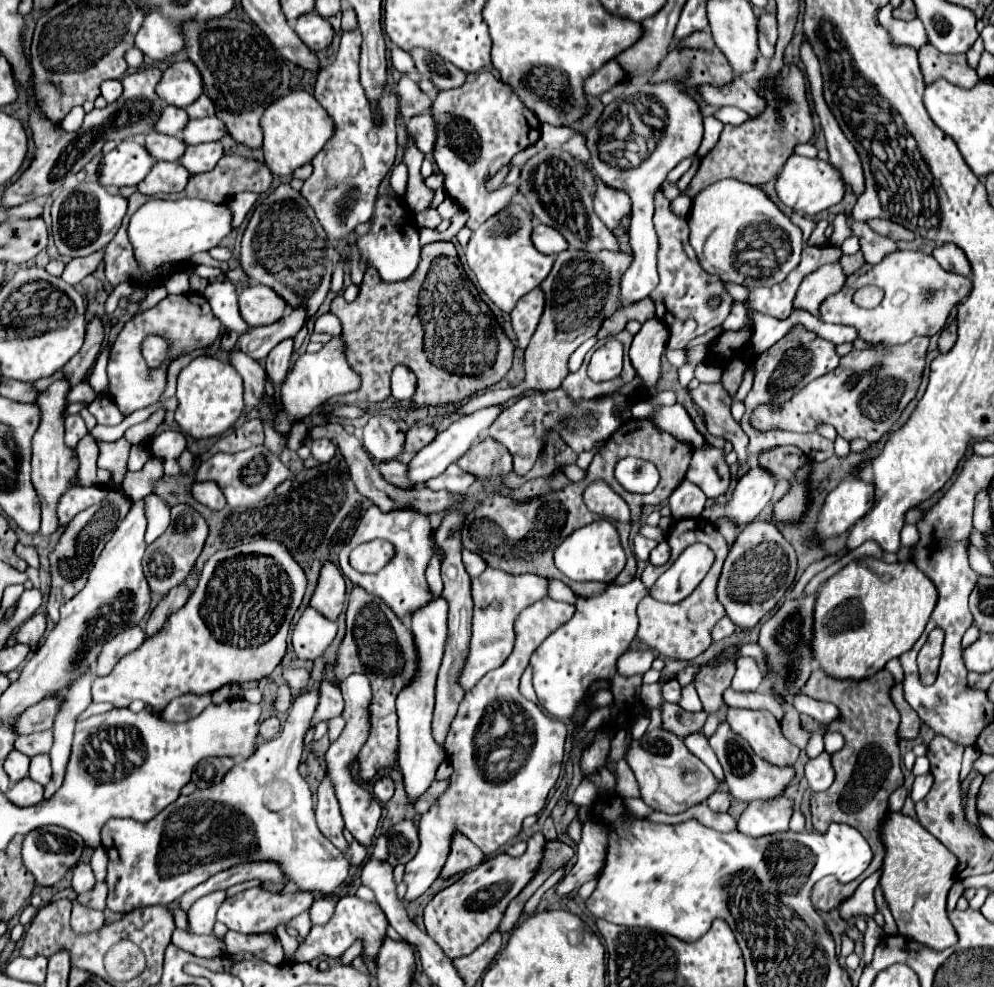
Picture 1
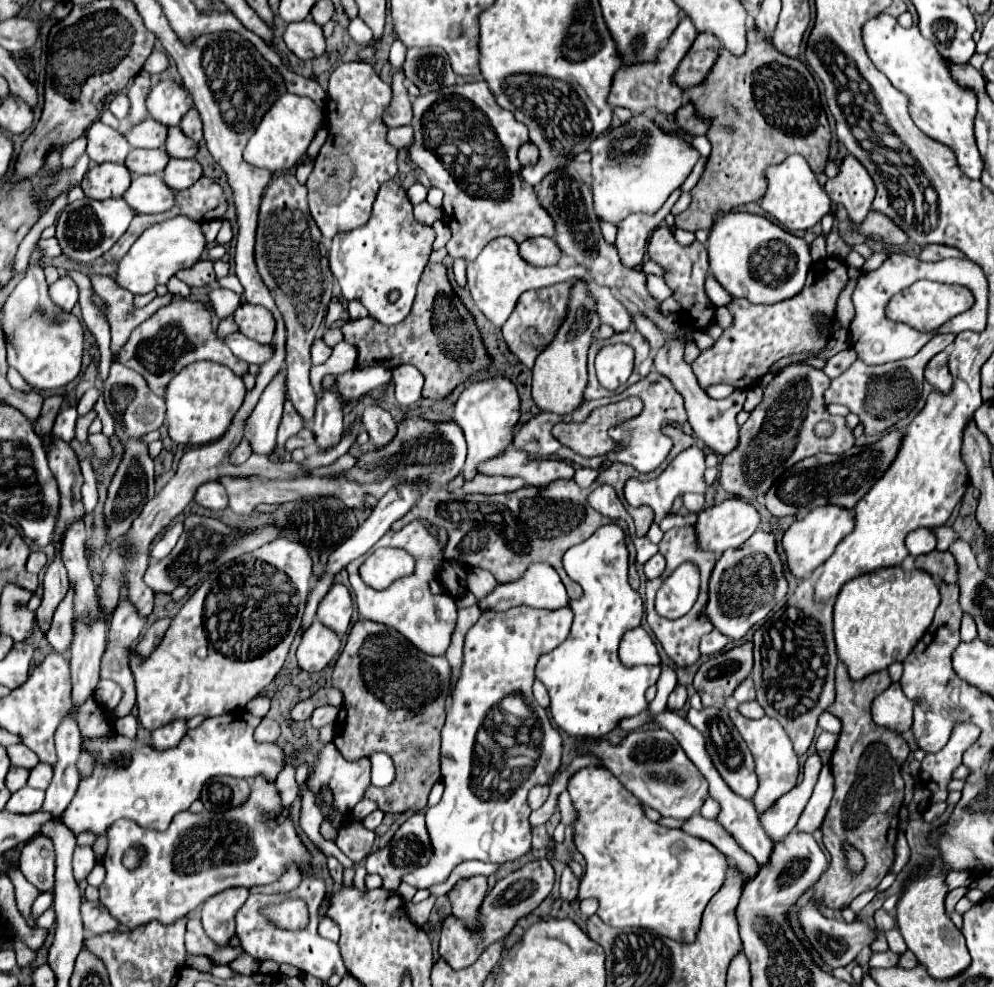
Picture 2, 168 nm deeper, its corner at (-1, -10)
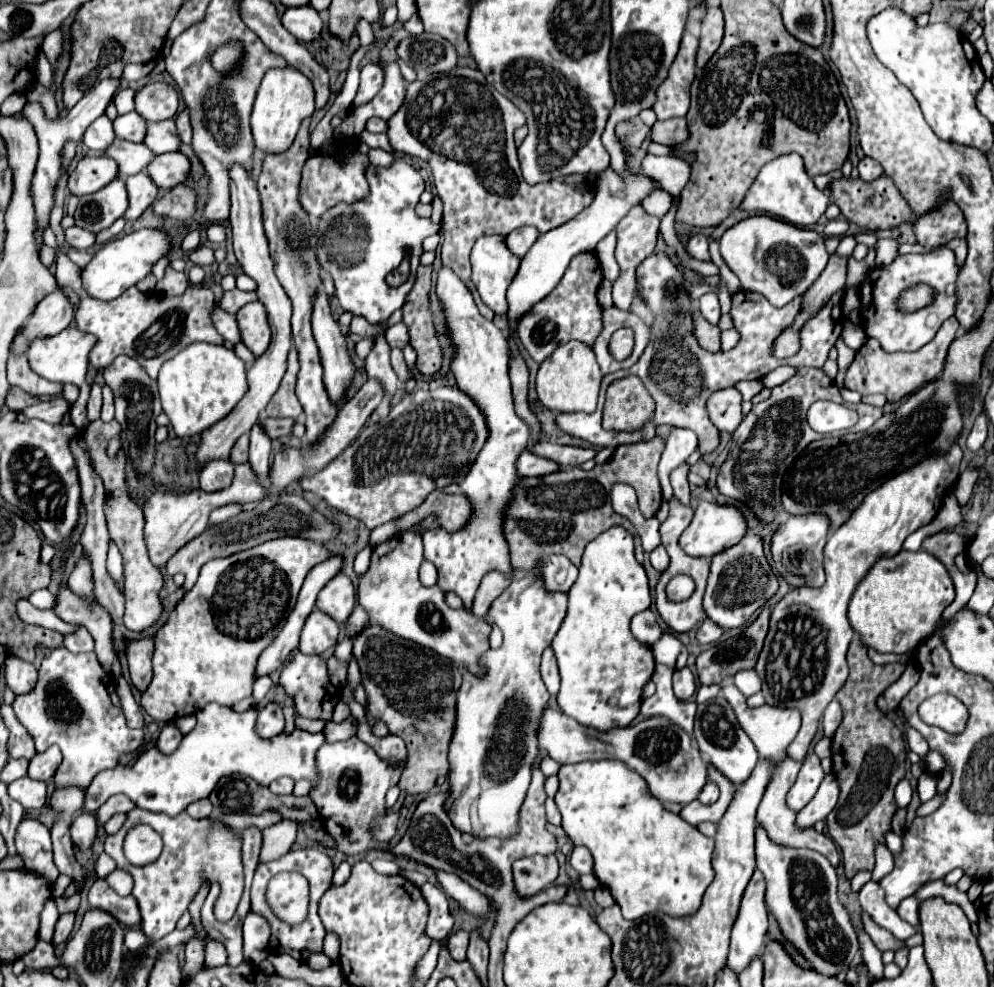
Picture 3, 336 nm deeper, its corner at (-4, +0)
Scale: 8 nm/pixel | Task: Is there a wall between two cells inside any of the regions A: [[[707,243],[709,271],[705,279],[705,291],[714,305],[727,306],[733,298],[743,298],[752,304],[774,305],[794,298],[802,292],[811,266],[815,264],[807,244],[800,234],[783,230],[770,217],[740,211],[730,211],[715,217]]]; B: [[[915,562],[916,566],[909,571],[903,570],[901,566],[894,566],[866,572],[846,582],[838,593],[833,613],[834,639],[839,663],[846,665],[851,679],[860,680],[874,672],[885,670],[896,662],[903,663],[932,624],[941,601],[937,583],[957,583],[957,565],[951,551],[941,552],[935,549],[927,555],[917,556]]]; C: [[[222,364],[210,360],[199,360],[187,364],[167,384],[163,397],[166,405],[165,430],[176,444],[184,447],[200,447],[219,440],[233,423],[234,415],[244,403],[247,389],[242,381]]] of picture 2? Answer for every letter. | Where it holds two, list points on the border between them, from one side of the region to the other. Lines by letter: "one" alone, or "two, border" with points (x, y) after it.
A: two, border (710, 270), (714, 278), (733, 297)
B: two, border (914, 567), (927, 571), (937, 582)
C: one

